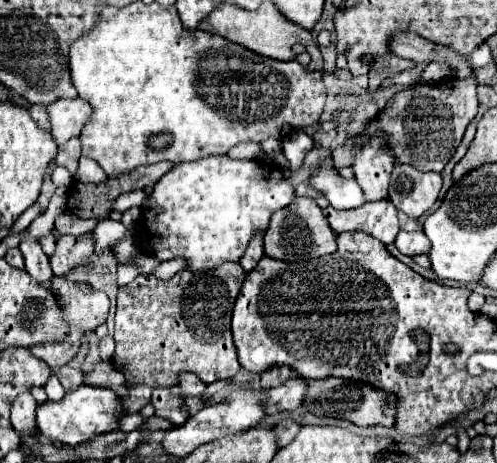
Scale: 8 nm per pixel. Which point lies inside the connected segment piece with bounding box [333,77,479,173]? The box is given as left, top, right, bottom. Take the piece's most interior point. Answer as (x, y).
(423, 126)

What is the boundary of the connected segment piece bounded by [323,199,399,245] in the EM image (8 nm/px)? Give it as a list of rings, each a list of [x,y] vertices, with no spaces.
[[[389,199],[365,203],[357,209],[347,209],[347,211],[337,211],[333,207],[325,207],[323,215],[327,217],[327,221],[335,233],[363,231],[363,233],[373,235],[375,239],[383,241],[385,245],[395,243],[395,237],[399,233],[397,209]]]

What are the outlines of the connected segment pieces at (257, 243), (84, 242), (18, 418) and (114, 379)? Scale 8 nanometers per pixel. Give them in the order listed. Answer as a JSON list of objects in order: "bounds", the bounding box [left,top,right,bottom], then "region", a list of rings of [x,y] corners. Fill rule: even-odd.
[{"bounds":[241,233,263,273],"region":[[[257,233],[255,239],[253,239],[253,243],[249,243],[249,247],[247,247],[247,251],[245,251],[243,259],[241,259],[243,271],[245,273],[253,271],[257,267],[257,263],[259,263],[261,257],[263,257],[263,233]]]},{"bounds":[51,232,94,277],"region":[[[92,232],[80,236],[61,235],[57,241],[57,251],[51,257],[51,267],[57,277],[67,275],[67,271],[73,271],[75,267],[81,267],[89,261],[94,250],[91,237]]]},{"bounds":[11,391,37,437],"region":[[[23,391],[11,407],[13,429],[19,431],[23,437],[29,437],[29,435],[37,433],[35,409],[37,409],[37,401],[33,399],[33,395],[29,391]]]},{"bounds":[85,363,129,397],"region":[[[99,363],[95,365],[95,369],[85,375],[85,383],[87,385],[95,385],[95,387],[107,387],[107,389],[113,389],[119,397],[129,397],[129,391],[127,391],[127,381],[125,377],[121,375],[121,371],[117,371],[113,365],[109,363]]]}]

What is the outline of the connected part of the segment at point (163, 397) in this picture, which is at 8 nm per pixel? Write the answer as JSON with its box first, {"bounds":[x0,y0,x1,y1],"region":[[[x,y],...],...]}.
{"bounds":[151,389,187,425],"region":[[[155,389],[151,403],[155,407],[155,417],[165,417],[173,425],[183,425],[187,421],[187,415],[183,411],[183,397],[175,395],[171,389]]]}

